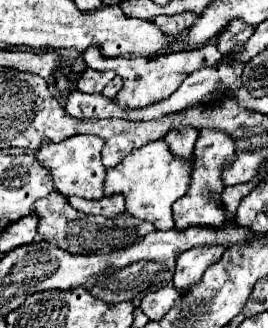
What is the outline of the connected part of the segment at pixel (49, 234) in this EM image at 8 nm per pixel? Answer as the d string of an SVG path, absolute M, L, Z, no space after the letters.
M52 191L48 197L40 199L34 205L32 215L38 217L38 235L42 237L42 241L48 241L70 253L82 253L82 255L90 255L90 253L106 255L116 249L124 249L124 247L140 241L144 235L148 235L152 231L152 225L148 221L140 221L128 213L118 215L114 219L84 215L82 211L74 209L68 203L68 199L64 195L60 195L58 191Z

